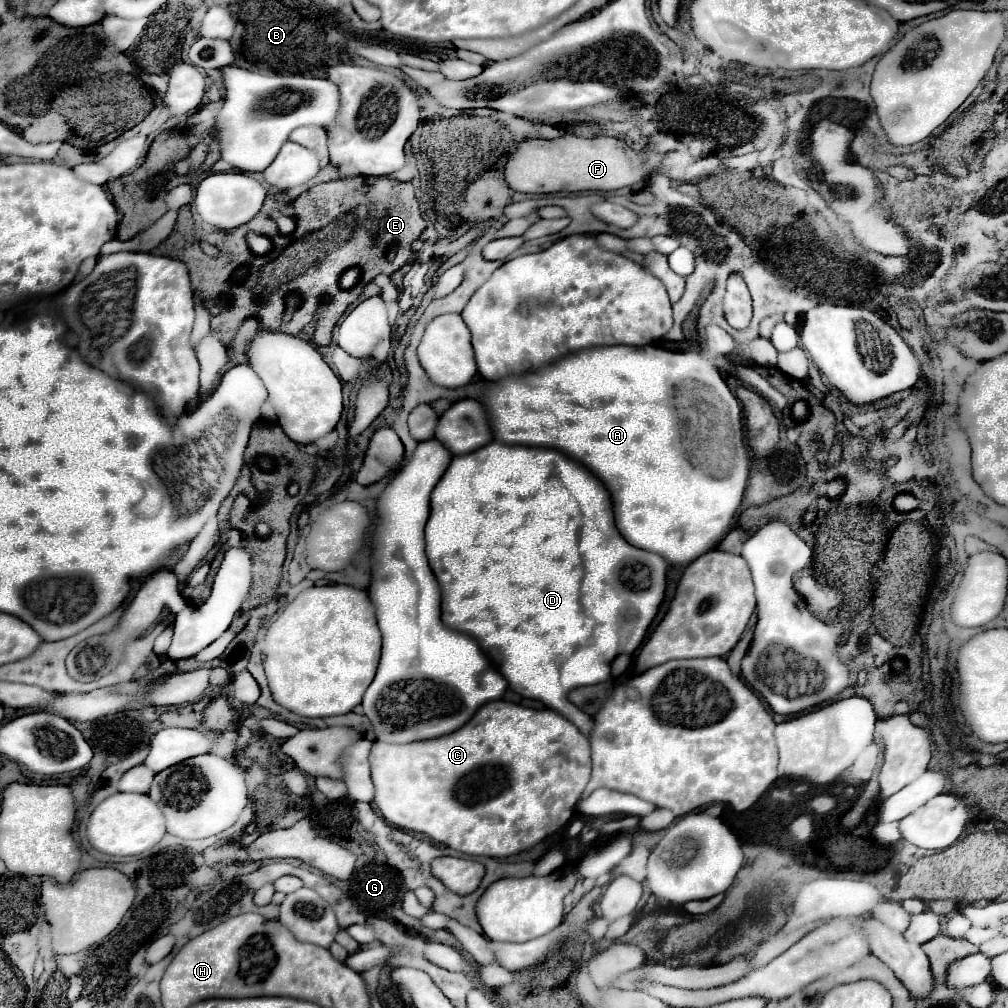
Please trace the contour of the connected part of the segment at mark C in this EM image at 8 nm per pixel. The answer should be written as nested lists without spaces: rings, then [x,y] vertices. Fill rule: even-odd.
[[[505,700],[483,704],[463,728],[447,736],[411,744],[387,744],[375,740],[369,762],[371,780],[375,784],[373,802],[389,824],[403,830],[423,832],[433,842],[445,844],[463,854],[491,858],[519,854],[561,830],[571,820],[575,804],[579,802],[591,776],[589,740],[575,724],[555,710],[533,710]],[[463,776],[479,776],[477,796],[481,800],[469,802],[455,794]]]

